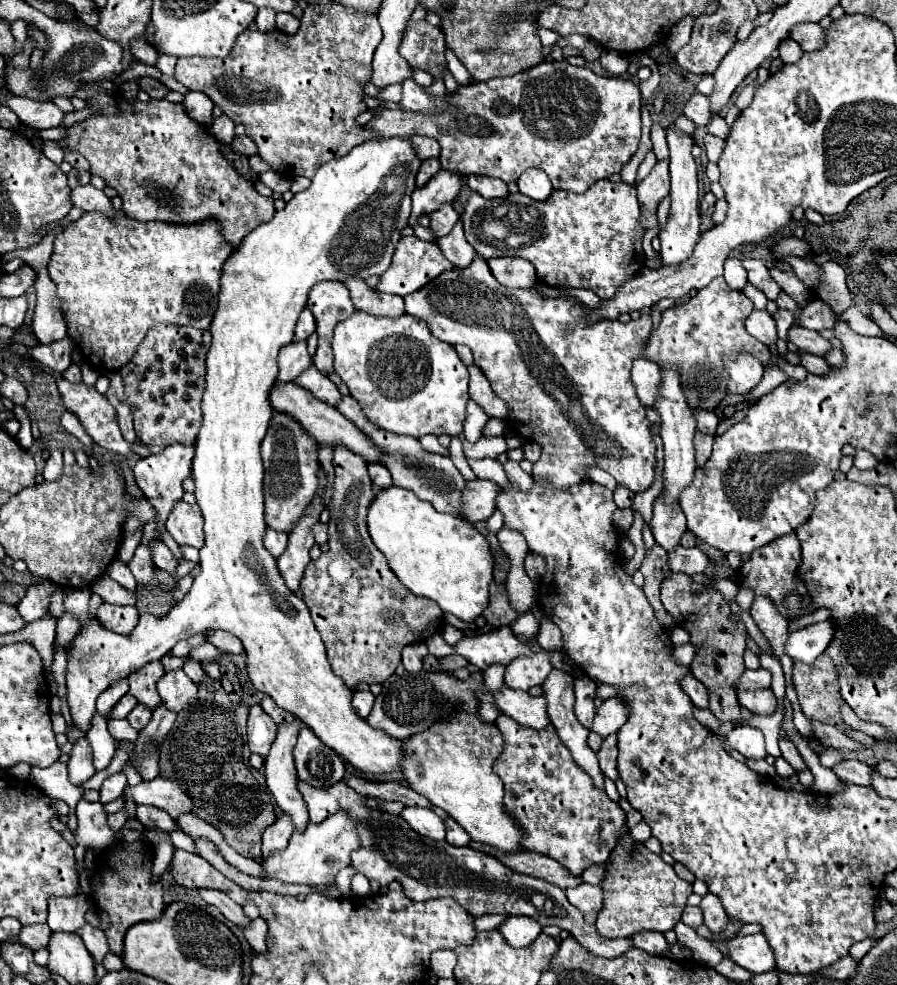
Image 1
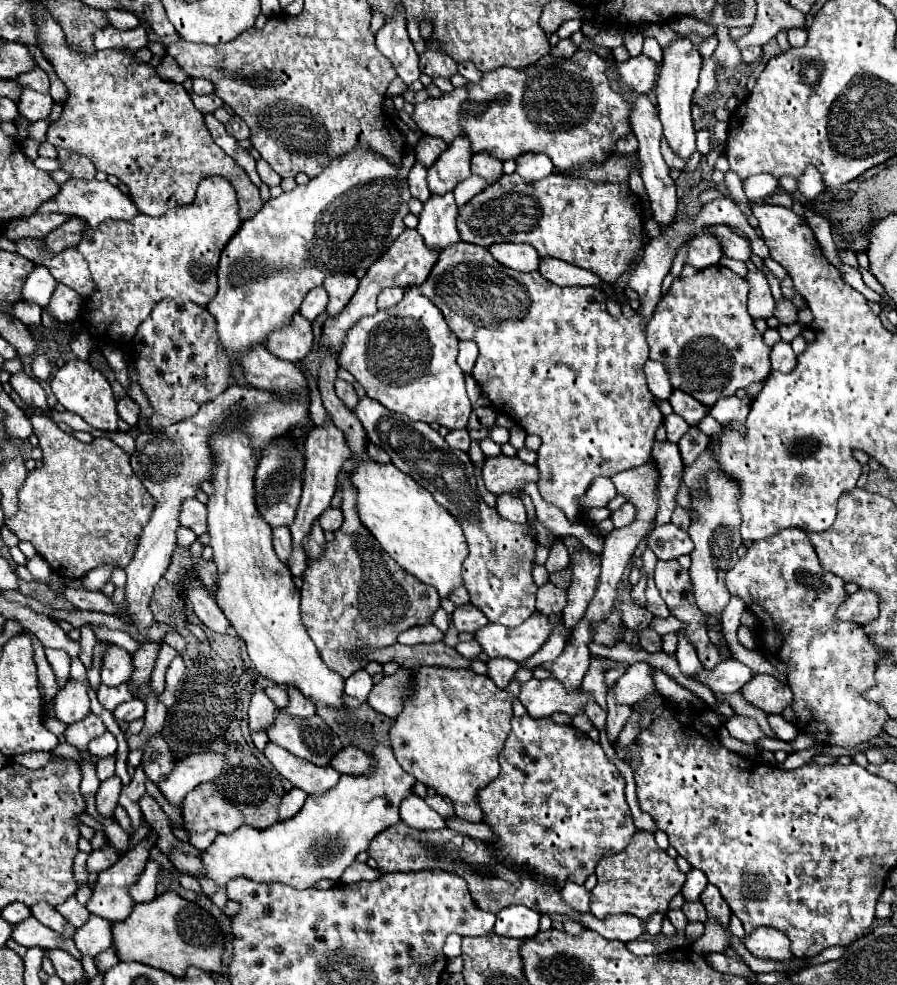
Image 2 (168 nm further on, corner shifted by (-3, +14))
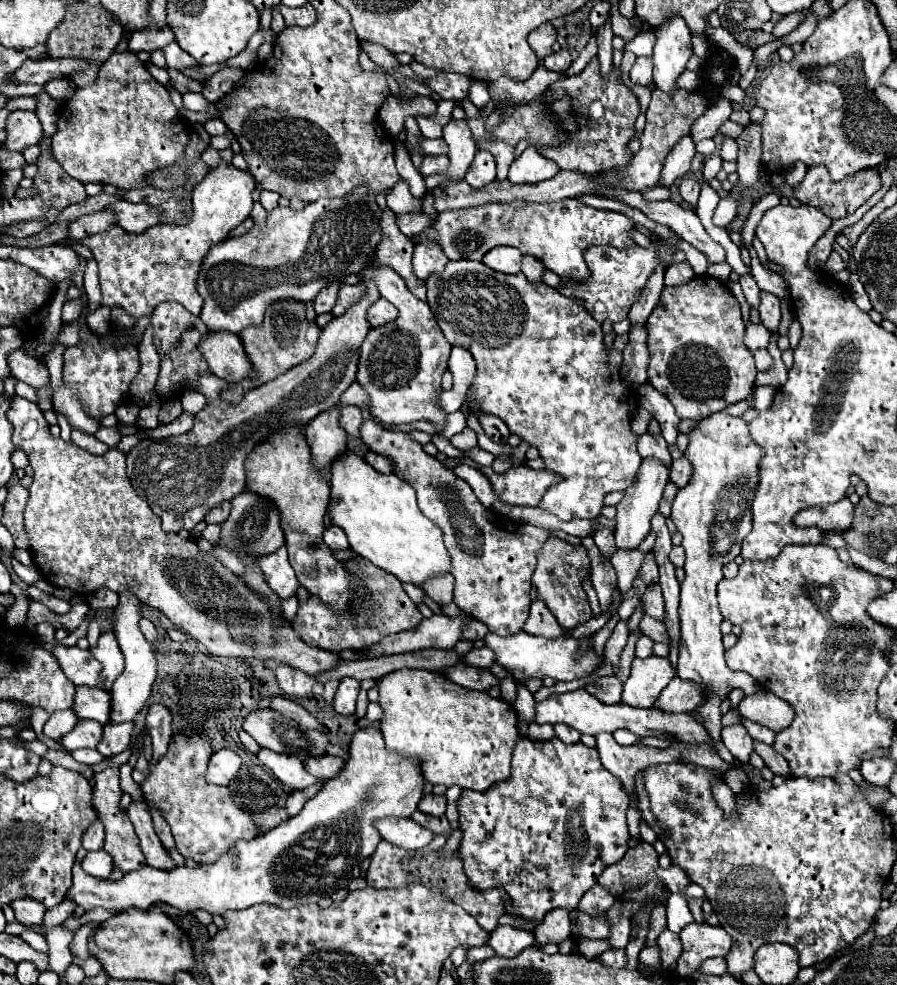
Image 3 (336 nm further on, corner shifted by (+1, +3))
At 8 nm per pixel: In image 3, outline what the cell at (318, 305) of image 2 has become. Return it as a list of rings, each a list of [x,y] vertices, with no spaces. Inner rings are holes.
[[[334,283],[334,285],[328,285],[326,289],[322,289],[322,291],[318,293],[318,297],[314,299],[314,309],[316,309],[318,315],[320,315],[320,313],[328,313],[328,311],[334,307],[338,287],[340,287],[340,283]]]

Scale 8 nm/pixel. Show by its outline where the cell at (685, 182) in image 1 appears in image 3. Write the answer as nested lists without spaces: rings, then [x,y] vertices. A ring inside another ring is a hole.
[[[674,17],[674,19],[666,21],[664,25],[660,25],[654,33],[658,37],[658,41],[654,45],[654,57],[652,57],[654,59],[654,83],[664,93],[676,93],[678,91],[676,81],[678,81],[680,73],[686,71],[686,63],[688,63],[688,59],[692,55],[692,41],[690,41],[692,35],[690,35],[690,29],[682,21],[682,17]]]

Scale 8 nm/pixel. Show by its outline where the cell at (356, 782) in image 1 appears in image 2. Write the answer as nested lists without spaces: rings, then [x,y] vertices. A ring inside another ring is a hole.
[[[344,746],[344,750],[340,750],[330,766],[334,770],[338,770],[340,774],[352,774],[352,776],[358,776],[358,774],[368,774],[372,770],[372,760],[368,758],[368,754],[364,754],[360,748],[354,748],[354,746]]]

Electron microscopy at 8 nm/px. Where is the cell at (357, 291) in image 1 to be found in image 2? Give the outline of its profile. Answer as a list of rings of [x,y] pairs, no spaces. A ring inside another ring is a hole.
[[[386,288],[386,290],[382,290],[380,296],[378,296],[378,308],[380,310],[392,308],[402,300],[402,296],[404,296],[402,288]]]

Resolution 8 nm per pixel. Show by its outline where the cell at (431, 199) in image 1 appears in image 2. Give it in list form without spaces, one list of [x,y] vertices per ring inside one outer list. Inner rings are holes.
[[[466,136],[454,138],[454,142],[448,146],[446,152],[440,154],[440,158],[434,162],[432,168],[428,168],[428,188],[432,194],[446,194],[456,188],[462,180],[470,176],[470,140]]]

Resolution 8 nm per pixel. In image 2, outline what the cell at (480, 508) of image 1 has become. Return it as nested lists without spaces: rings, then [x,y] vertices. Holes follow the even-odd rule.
[[[494,456],[486,458],[486,464],[482,468],[484,484],[490,492],[504,494],[512,490],[522,490],[528,482],[538,482],[540,472],[534,464],[522,462],[518,456]]]

